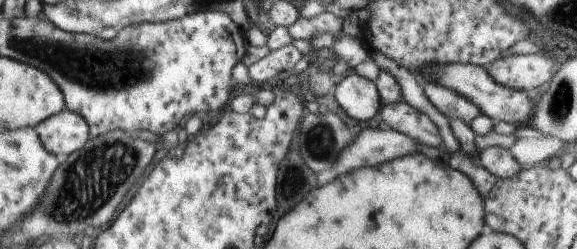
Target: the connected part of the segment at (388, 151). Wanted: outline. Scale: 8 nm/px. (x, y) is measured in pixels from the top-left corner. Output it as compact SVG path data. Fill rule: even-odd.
M380 123L373 128L361 130L344 149L344 152L341 152L341 157L339 157L339 161L336 161L336 165L339 169L359 169L359 167L367 167L367 165L381 165L381 163L387 163L387 161L417 152L417 143L415 142L417 141L412 137L385 123Z

